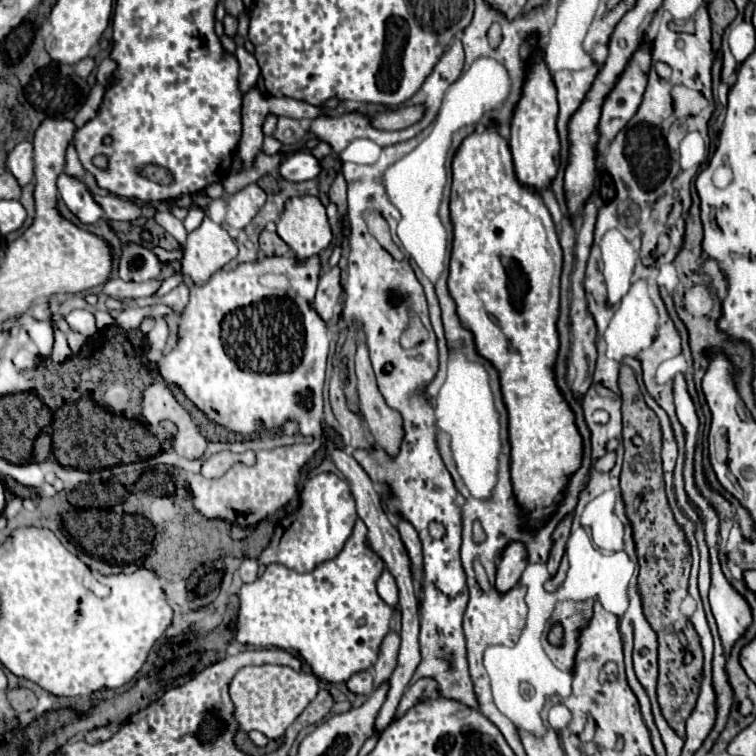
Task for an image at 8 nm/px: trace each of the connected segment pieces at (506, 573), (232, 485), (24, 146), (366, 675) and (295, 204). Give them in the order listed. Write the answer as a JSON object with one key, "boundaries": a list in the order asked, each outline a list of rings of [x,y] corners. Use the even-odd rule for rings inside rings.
{"boundaries":[[[[512,542],[502,556],[502,562],[498,566],[498,574],[496,574],[496,588],[500,594],[512,590],[514,586],[518,586],[520,576],[526,568],[526,550],[524,544],[520,542]]],[[[314,440],[312,444],[292,444],[292,446],[280,446],[276,450],[258,450],[256,452],[256,464],[244,466],[236,464],[226,472],[222,478],[208,480],[202,474],[192,474],[188,478],[194,506],[200,514],[214,520],[226,520],[238,526],[256,526],[260,520],[264,520],[268,514],[280,510],[284,504],[288,504],[298,494],[298,478],[302,466],[314,456],[314,452],[320,448],[320,442]]],[[[20,142],[16,144],[16,148],[8,154],[6,166],[8,170],[18,178],[20,186],[26,186],[28,182],[34,180],[33,170],[33,150],[30,142]]],[[[370,670],[356,672],[356,674],[352,674],[348,678],[346,686],[354,694],[372,694],[372,690],[374,690],[374,674]]],[[[302,194],[286,200],[278,220],[278,236],[302,260],[320,254],[332,242],[332,230],[320,198]]]]}

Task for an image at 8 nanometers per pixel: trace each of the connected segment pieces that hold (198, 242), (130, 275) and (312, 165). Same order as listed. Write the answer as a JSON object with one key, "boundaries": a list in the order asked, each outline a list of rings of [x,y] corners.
{"boundaries":[[[[206,216],[202,224],[188,234],[182,258],[182,272],[192,284],[200,286],[236,254],[238,246],[230,238],[230,234],[222,228],[222,224]]],[[[128,244],[122,250],[118,276],[126,282],[146,282],[160,274],[160,262],[156,254],[142,244]]],[[[298,152],[290,156],[286,162],[282,162],[278,168],[280,176],[290,182],[302,182],[302,180],[316,178],[320,170],[322,170],[320,162],[310,152]]]]}

